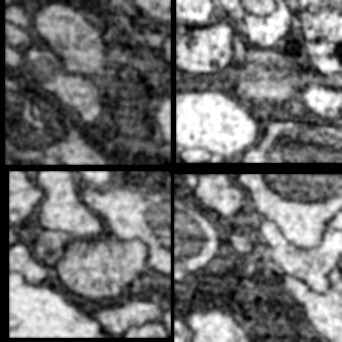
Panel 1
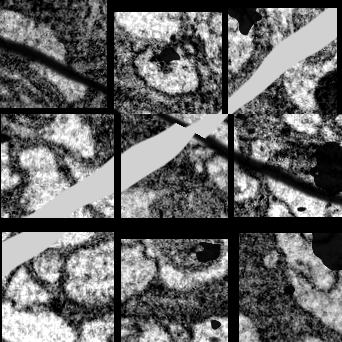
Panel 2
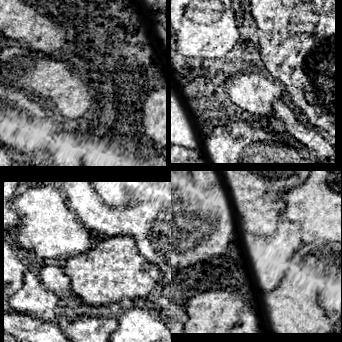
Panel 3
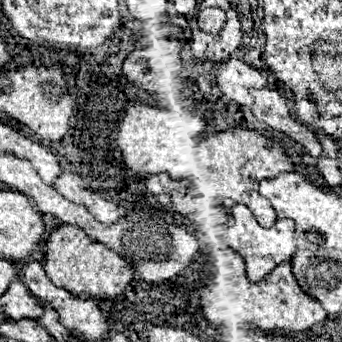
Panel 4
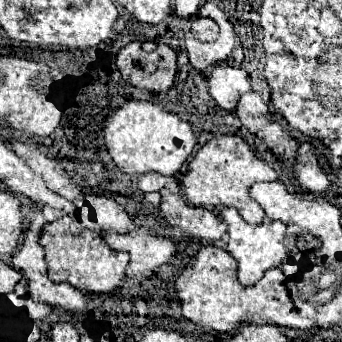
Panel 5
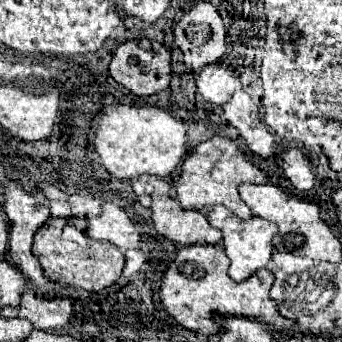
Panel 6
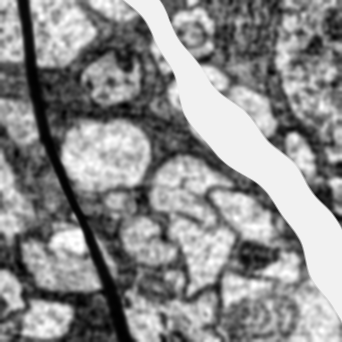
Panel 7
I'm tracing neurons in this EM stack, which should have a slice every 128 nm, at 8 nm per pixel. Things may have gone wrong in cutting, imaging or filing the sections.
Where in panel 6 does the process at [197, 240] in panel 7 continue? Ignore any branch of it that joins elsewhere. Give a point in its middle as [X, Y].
[249, 243]

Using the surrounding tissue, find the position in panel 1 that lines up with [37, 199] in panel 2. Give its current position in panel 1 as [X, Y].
[45, 221]

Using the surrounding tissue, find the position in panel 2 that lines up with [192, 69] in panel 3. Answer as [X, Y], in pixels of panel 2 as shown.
[204, 87]

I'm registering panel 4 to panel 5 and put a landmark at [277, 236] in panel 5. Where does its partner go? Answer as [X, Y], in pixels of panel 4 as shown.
[276, 231]

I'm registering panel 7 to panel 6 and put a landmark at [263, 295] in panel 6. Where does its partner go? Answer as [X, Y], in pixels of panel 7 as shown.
[220, 320]

